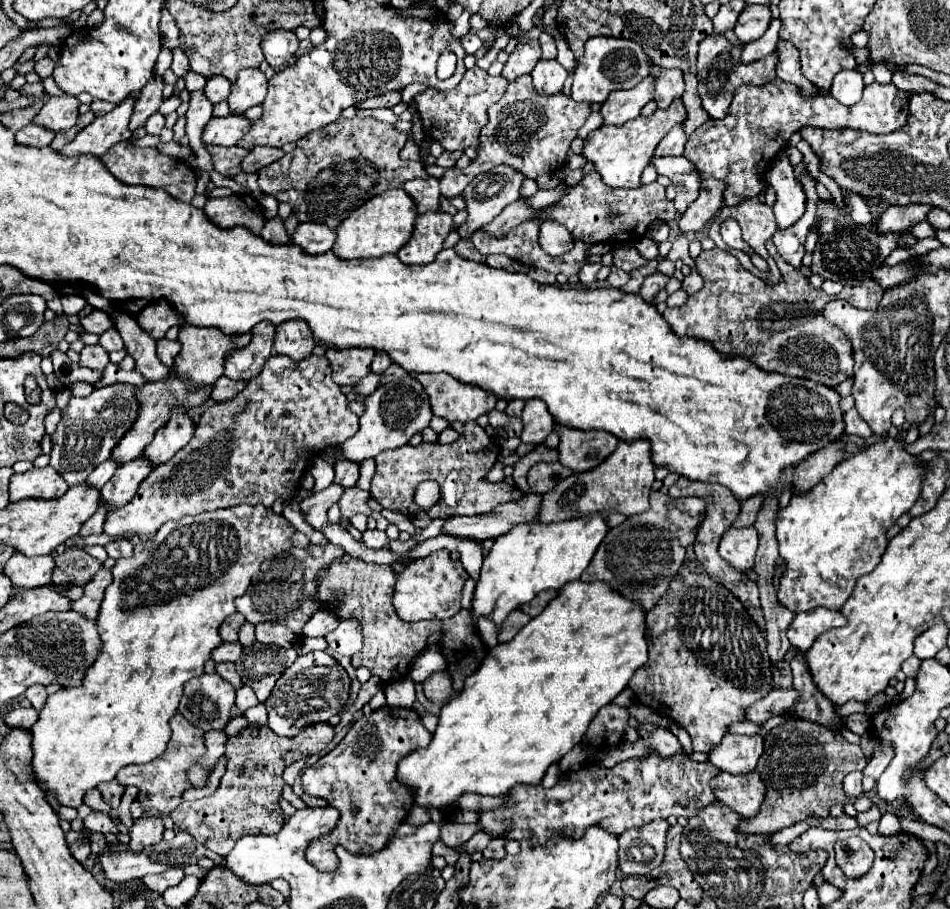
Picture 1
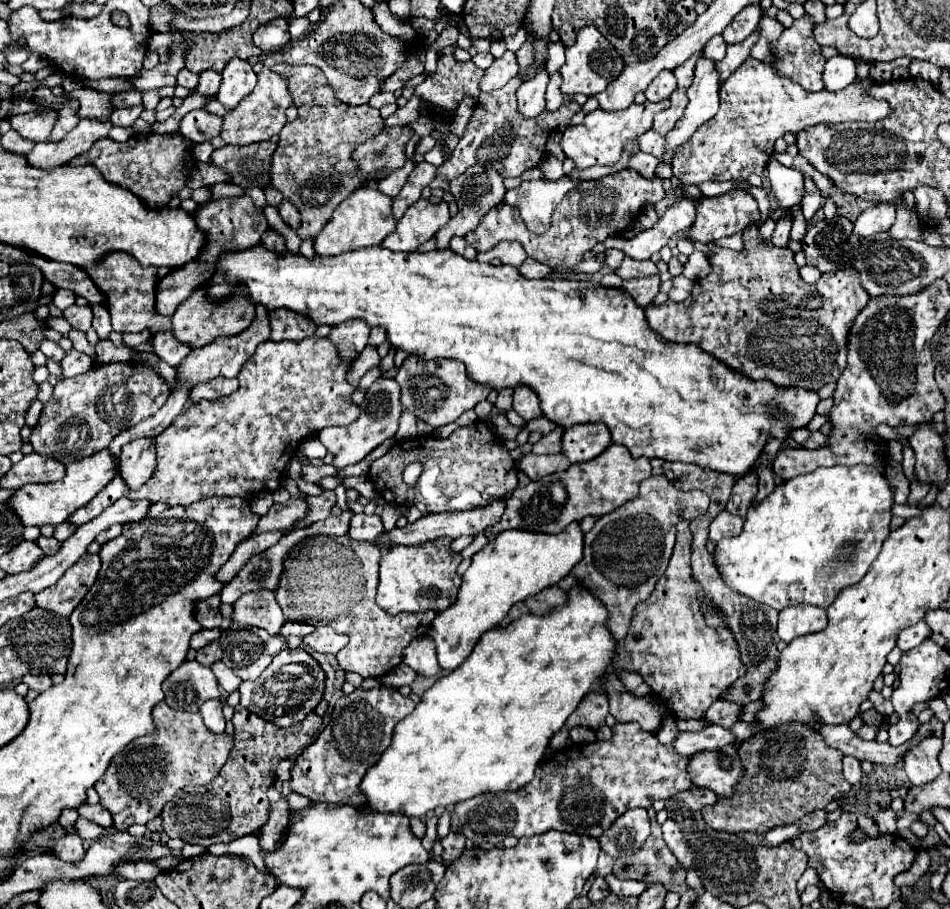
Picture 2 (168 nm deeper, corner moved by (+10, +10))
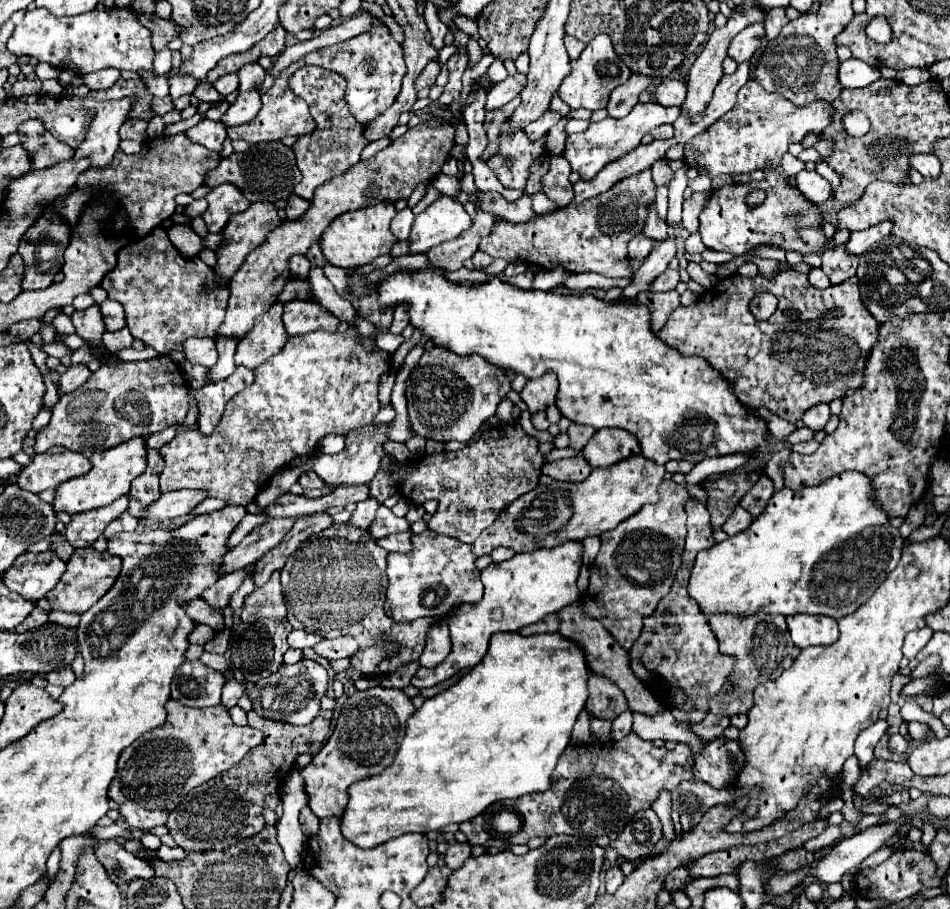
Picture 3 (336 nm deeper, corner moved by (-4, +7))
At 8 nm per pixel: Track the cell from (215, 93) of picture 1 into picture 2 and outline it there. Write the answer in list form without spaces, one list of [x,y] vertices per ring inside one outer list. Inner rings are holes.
[[[203,71],[201,79],[199,79],[199,85],[197,85],[195,91],[201,93],[201,95],[207,95],[207,97],[213,97],[213,95],[217,95],[219,85],[221,85],[221,73]]]

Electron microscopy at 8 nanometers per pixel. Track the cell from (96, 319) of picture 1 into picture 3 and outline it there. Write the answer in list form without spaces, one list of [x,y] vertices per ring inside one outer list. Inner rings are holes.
[[[93,304],[91,308],[83,310],[83,312],[73,312],[71,314],[73,326],[75,326],[75,334],[81,336],[85,342],[101,342],[101,336],[105,332],[105,324],[99,312],[99,306]]]

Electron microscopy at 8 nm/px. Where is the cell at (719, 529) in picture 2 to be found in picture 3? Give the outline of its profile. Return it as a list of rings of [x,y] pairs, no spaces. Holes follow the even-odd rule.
[[[737,506],[737,508],[733,510],[733,514],[727,518],[727,522],[723,524],[723,530],[725,530],[729,536],[735,536],[735,534],[743,532],[745,528],[749,528],[751,520],[753,520],[753,516],[751,516],[747,510],[743,510],[741,506]]]

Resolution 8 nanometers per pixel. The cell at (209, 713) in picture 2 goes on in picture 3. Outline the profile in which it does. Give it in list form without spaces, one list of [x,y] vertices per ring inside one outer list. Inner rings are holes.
[[[229,678],[223,686],[223,706],[233,708],[243,694],[245,694],[245,684],[235,678]]]

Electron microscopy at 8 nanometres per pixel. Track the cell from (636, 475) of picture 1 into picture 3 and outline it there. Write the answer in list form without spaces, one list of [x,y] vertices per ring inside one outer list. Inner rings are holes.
[[[637,454],[615,466],[593,468],[589,478],[583,482],[551,482],[549,486],[539,484],[535,490],[511,502],[503,510],[503,514],[499,514],[499,518],[487,530],[483,530],[483,534],[473,542],[473,552],[477,556],[483,556],[483,554],[491,554],[491,550],[499,546],[513,548],[515,552],[535,552],[539,548],[555,548],[569,540],[581,542],[587,536],[601,536],[603,532],[613,530],[619,522],[637,514],[645,504],[655,504],[659,500],[657,486],[663,482],[663,474],[665,474],[664,465],[655,464],[643,458],[641,454]]]

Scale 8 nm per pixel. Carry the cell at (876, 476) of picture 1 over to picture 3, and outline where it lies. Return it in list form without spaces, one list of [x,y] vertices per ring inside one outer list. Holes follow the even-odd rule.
[[[851,470],[813,488],[797,492],[783,488],[775,492],[765,510],[743,534],[717,542],[697,554],[687,590],[705,616],[721,612],[751,616],[761,610],[765,614],[819,614],[839,620],[853,614],[885,582],[901,558],[901,546],[903,538],[899,530],[889,524],[889,516],[873,502],[871,480]]]

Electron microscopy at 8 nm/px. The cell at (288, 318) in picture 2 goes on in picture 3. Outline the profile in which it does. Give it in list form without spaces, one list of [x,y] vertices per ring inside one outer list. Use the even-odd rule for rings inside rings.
[[[291,300],[285,304],[283,324],[289,336],[299,336],[315,330],[335,332],[339,320],[327,308],[311,300]]]

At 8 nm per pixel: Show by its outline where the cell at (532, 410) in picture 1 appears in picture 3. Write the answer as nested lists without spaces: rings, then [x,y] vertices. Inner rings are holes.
[[[543,374],[543,378],[527,380],[527,384],[519,392],[519,396],[529,406],[531,412],[545,410],[549,404],[555,402],[555,396],[557,396],[557,378],[555,378],[555,374]]]

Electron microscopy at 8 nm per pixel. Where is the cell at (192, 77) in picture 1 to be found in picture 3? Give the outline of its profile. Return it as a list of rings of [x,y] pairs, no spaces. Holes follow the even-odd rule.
[[[201,82],[201,84],[195,88],[193,94],[195,94],[195,98],[197,98],[199,102],[207,102],[207,104],[221,100],[219,92],[217,92],[217,90],[213,88],[213,84],[209,84],[209,82]]]

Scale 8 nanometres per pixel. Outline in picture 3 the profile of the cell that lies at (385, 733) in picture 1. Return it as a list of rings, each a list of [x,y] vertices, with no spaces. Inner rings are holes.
[[[381,686],[355,692],[343,702],[335,732],[323,750],[301,770],[309,796],[309,808],[317,818],[341,816],[349,800],[347,788],[357,780],[383,772],[393,762],[393,756],[405,736],[405,722],[413,712],[415,706],[403,690]]]

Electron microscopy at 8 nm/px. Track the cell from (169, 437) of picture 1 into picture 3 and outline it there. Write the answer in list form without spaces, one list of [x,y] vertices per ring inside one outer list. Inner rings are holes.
[[[147,450],[147,468],[141,476],[135,478],[135,482],[131,482],[131,490],[129,490],[129,512],[135,518],[143,516],[143,510],[153,504],[161,492],[159,492],[159,474],[163,470],[163,458],[157,450]]]

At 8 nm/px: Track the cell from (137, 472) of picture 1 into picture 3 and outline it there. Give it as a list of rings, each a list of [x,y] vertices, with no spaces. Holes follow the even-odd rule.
[[[117,498],[111,506],[103,506],[103,510],[91,510],[91,514],[75,514],[71,522],[65,526],[65,538],[73,548],[91,546],[107,528],[107,522],[121,516],[127,510],[129,498]]]

